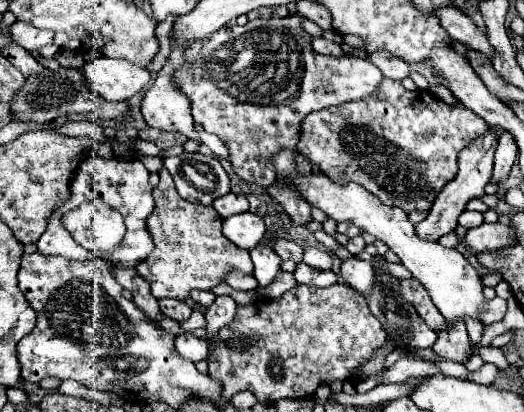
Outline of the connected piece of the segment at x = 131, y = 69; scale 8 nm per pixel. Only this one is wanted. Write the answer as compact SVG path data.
M96 58L84 66L88 89L98 92L102 98L120 102L130 100L150 80L150 72L128 60Z

